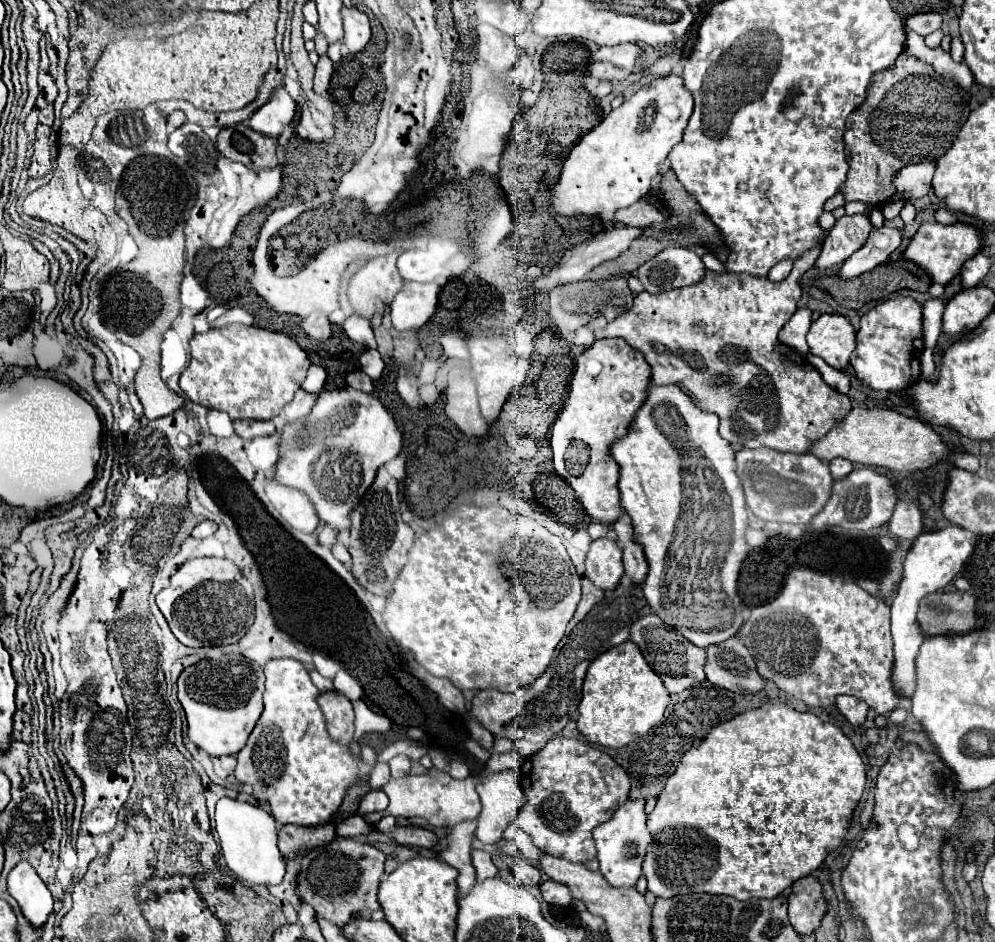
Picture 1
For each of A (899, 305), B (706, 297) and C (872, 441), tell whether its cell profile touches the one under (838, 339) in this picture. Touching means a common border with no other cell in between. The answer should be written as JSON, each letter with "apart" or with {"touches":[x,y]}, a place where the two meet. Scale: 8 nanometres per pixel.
{"A":{"touches":[855,346]},"B":{"touches":[806,339]},"C":"apart"}

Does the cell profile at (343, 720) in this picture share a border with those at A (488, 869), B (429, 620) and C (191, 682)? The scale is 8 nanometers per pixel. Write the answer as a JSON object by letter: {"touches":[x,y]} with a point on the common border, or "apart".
{"A":"apart","B":"apart","C":"apart"}

